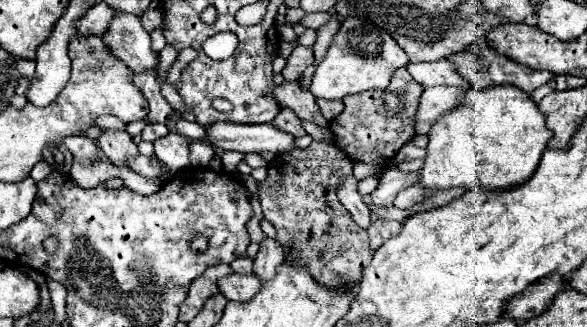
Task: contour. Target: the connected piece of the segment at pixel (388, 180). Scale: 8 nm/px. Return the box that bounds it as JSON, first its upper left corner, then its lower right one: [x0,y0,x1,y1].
[370,168,418,206]

